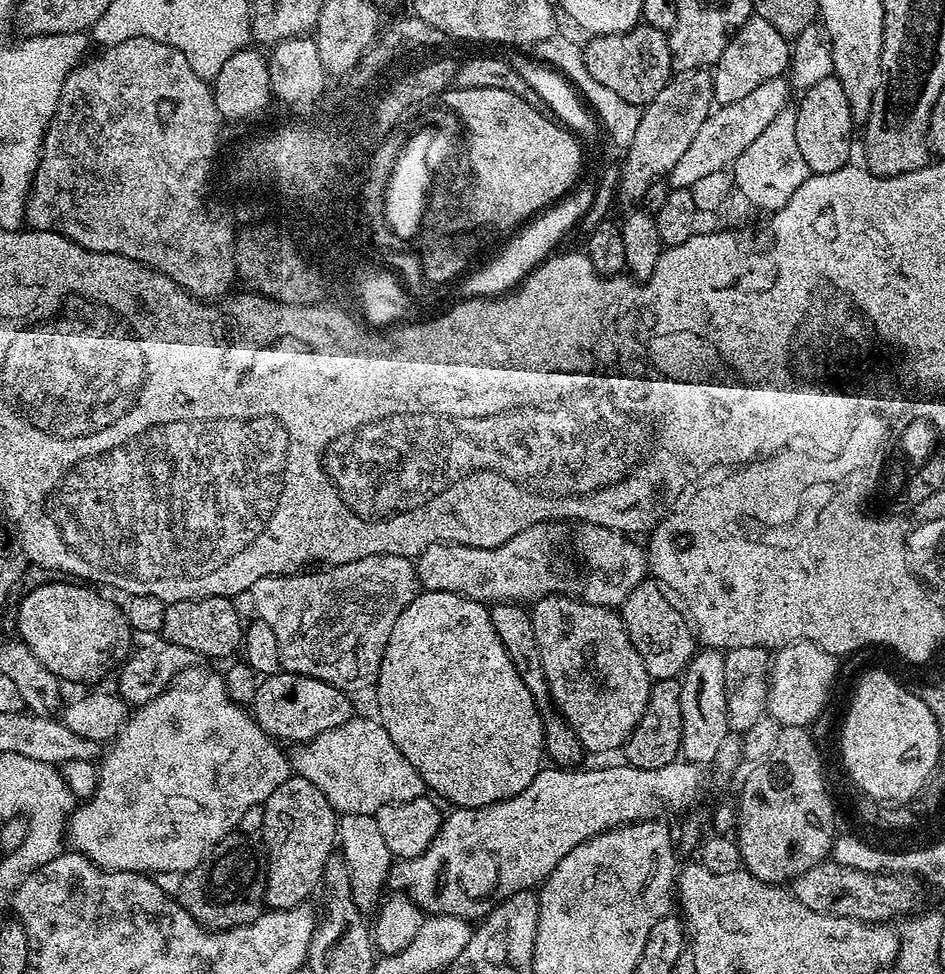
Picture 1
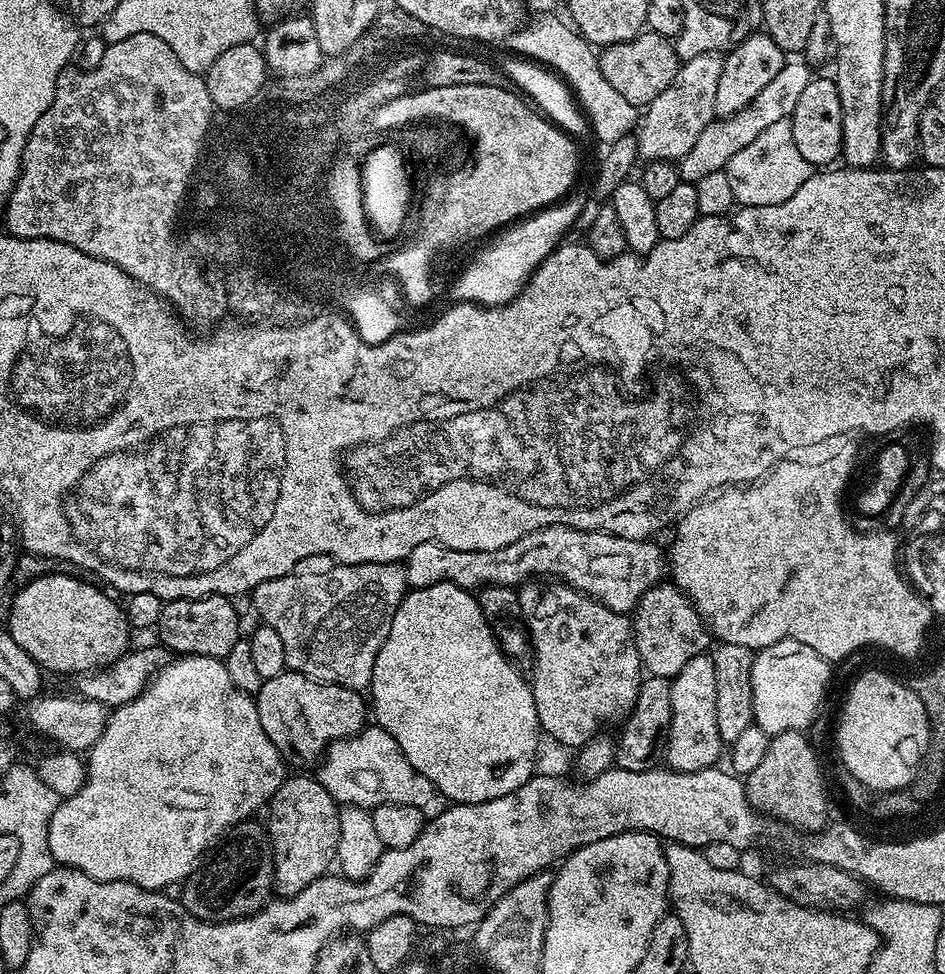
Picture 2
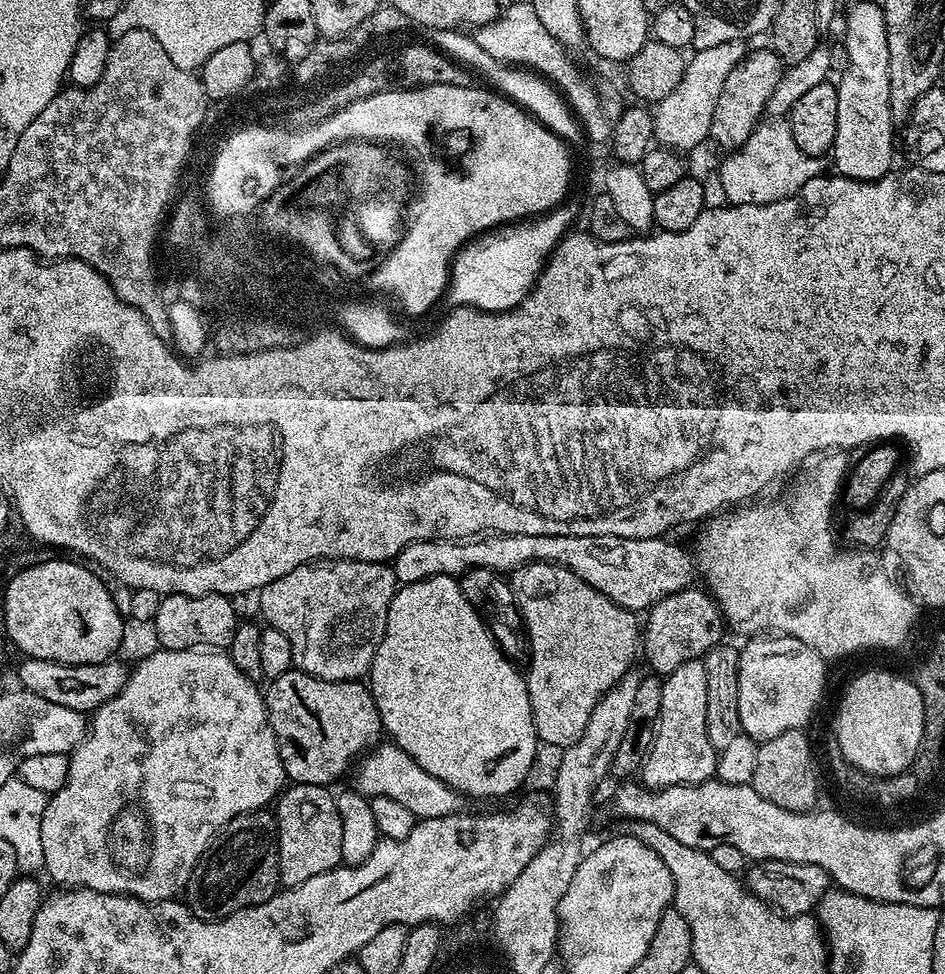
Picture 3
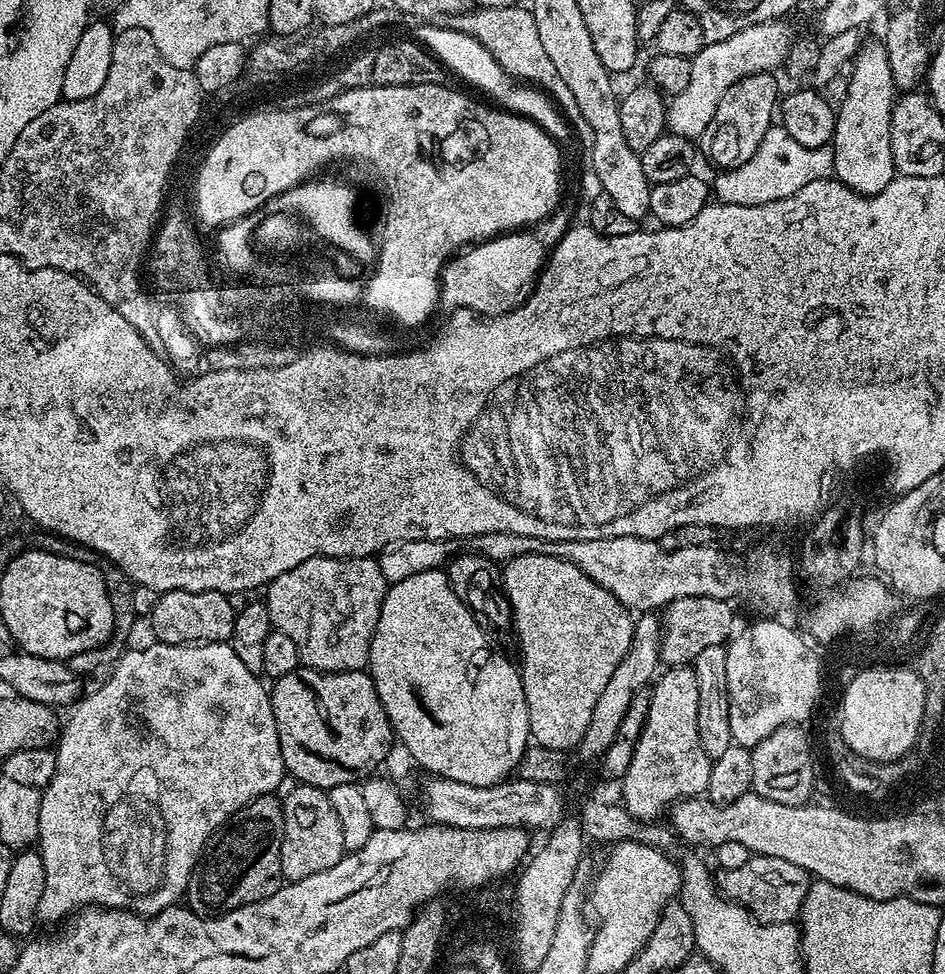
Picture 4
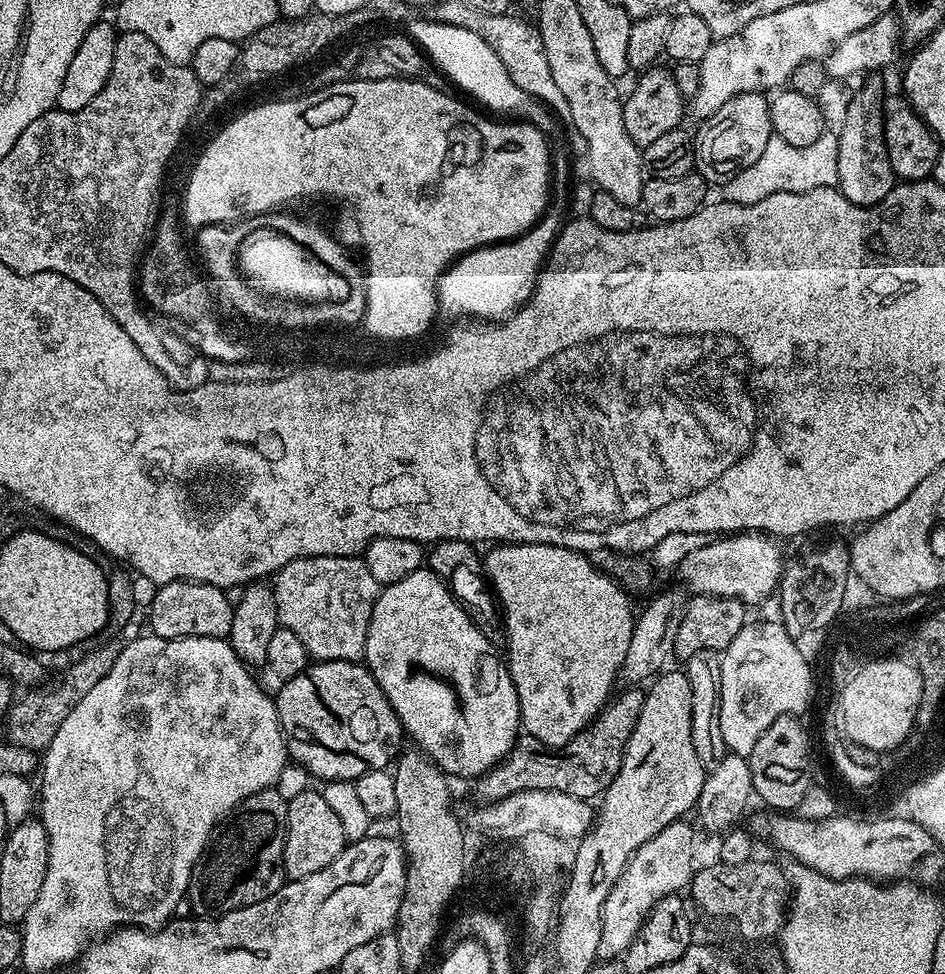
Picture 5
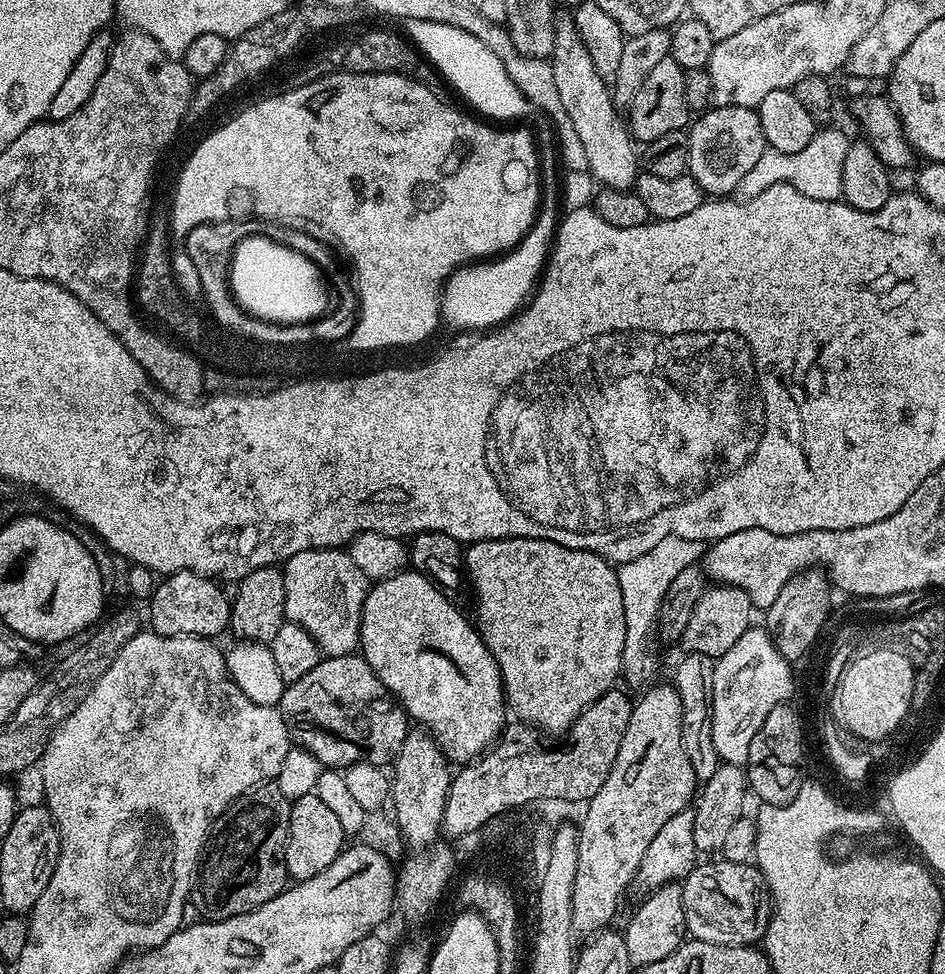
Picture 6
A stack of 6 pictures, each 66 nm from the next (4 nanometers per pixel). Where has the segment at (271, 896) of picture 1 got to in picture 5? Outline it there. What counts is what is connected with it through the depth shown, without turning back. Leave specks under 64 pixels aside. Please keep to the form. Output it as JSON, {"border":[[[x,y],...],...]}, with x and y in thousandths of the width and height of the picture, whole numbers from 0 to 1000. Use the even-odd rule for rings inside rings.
{"border":[[[342,812],[317,813],[305,821],[305,851],[301,861],[301,898],[305,903],[319,903],[324,897],[337,897],[366,869],[362,856],[362,844],[358,844],[358,836],[347,826]]]}

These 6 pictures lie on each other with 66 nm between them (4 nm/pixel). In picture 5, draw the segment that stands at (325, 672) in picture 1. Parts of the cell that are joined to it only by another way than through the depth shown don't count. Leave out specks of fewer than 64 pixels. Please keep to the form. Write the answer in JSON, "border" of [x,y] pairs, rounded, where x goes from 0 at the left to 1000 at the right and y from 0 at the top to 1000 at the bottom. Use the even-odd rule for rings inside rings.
{"border":[[[321,571],[292,588],[288,609],[294,622],[296,644],[309,648],[320,658],[331,679],[380,679],[385,672],[387,647],[403,603],[381,571]]]}

